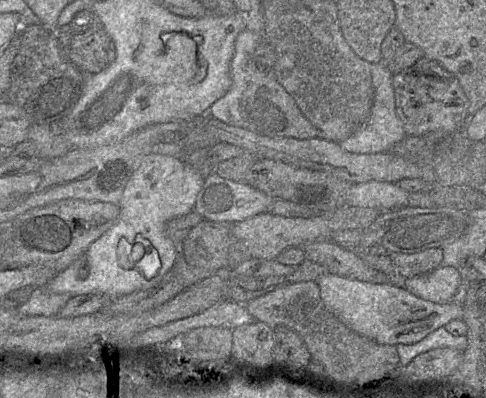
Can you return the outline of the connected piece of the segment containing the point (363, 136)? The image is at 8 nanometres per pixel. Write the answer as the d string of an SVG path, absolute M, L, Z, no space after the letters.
M383 62L371 65L371 77L374 87L374 101L368 118L348 138L339 142L342 149L357 154L389 152L406 137L401 119L396 113L395 95L392 86L393 74Z

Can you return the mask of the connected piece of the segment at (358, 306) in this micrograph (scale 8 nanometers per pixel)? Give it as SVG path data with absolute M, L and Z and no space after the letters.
M332 273L320 275L314 281L319 286L321 300L334 316L354 332L378 344L393 346L415 344L450 321L462 320L463 305L459 300L453 300L447 304L427 301L412 294L404 287L406 279L395 275L386 276L388 276L388 283L364 282Z

